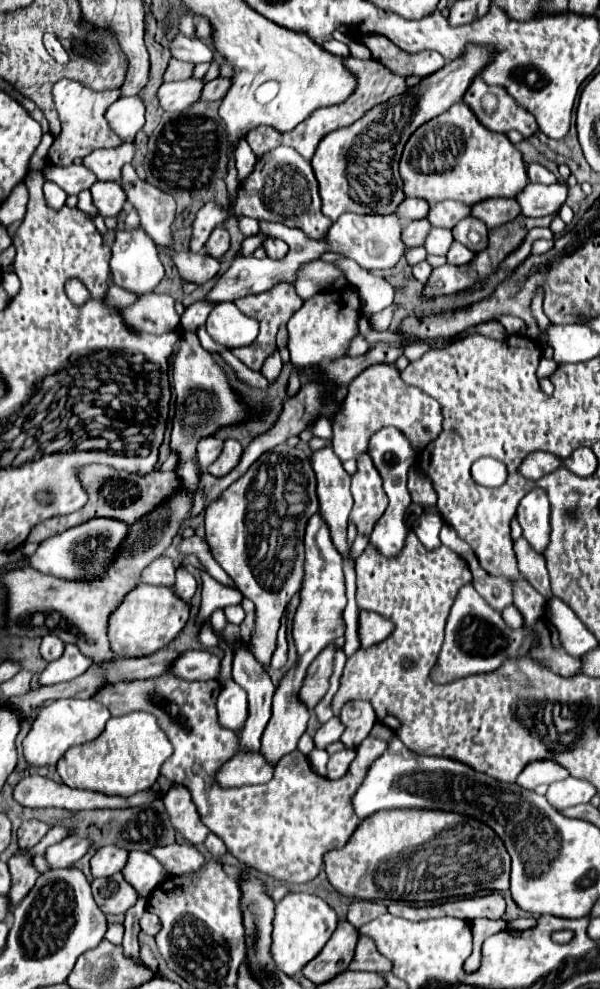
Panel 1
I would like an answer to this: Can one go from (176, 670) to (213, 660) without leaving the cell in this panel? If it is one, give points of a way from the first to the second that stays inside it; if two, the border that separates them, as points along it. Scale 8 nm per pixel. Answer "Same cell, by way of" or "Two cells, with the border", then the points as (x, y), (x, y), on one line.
Same cell, by way of (185, 660), (207, 667)

